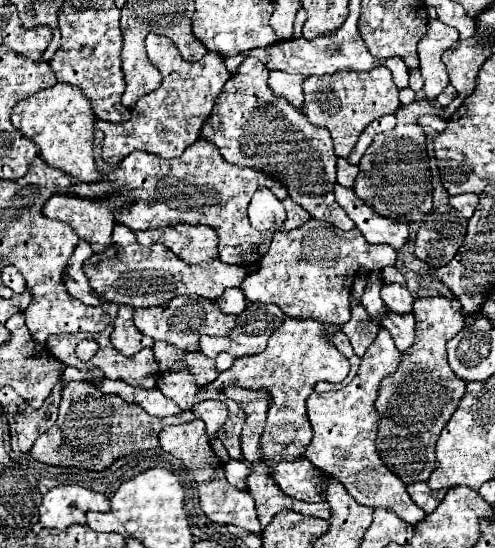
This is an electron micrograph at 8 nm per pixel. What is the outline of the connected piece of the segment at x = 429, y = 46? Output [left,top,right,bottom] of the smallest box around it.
[419,19,459,99]

